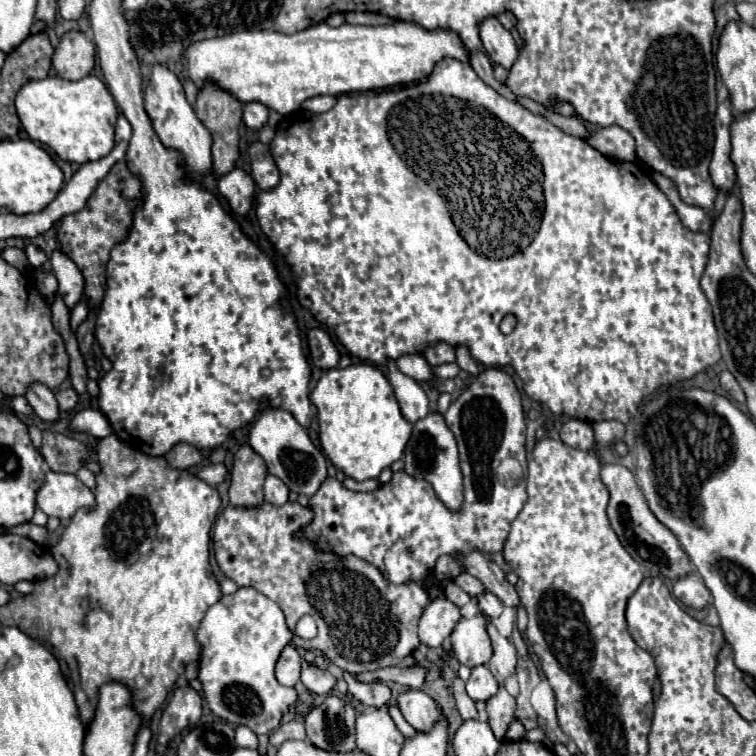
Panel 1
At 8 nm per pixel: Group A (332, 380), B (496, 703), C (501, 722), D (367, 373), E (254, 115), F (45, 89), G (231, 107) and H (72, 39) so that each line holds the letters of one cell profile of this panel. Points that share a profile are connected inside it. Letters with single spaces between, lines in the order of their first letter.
A D
B C
E
F
G
H

